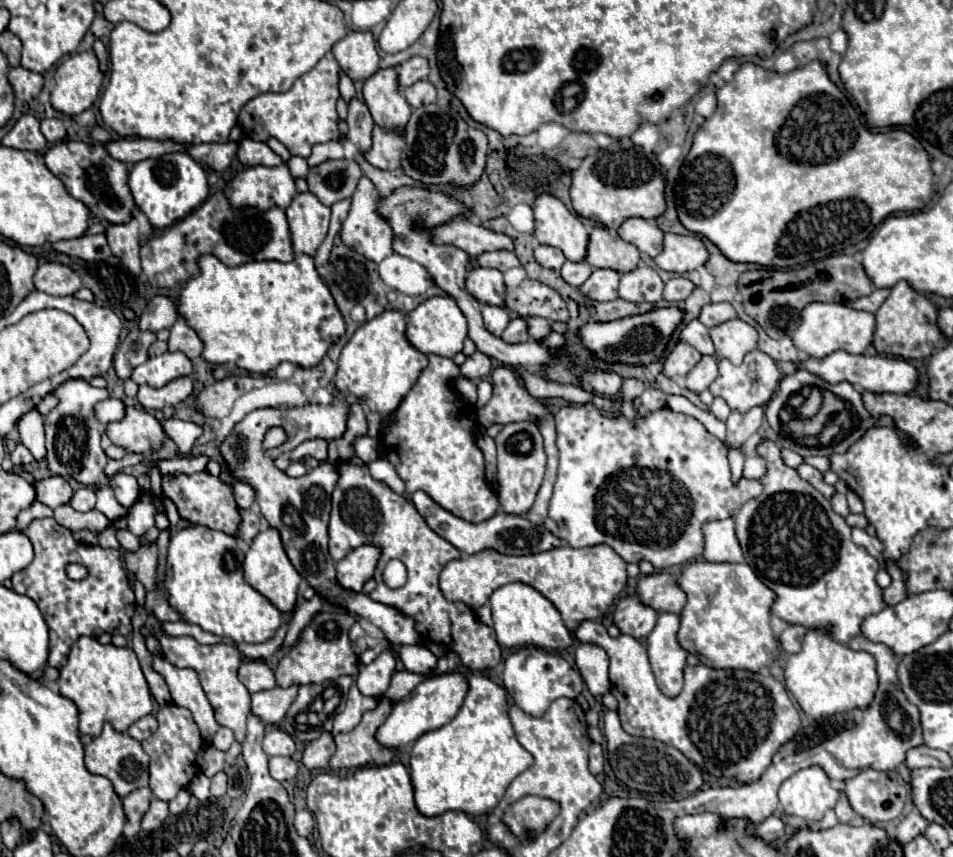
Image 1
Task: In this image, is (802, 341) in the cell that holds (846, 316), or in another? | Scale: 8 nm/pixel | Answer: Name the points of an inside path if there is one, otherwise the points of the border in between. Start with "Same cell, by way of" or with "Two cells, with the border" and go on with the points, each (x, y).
Same cell, by way of (825, 308)

